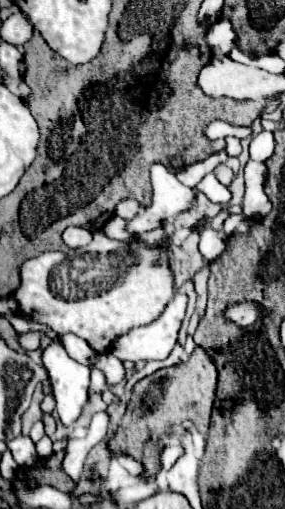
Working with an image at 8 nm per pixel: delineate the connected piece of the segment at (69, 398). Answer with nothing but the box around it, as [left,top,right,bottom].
[42,335,90,427]

